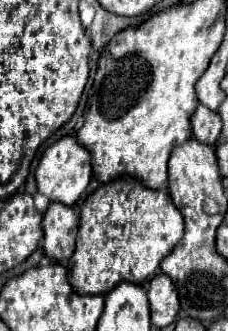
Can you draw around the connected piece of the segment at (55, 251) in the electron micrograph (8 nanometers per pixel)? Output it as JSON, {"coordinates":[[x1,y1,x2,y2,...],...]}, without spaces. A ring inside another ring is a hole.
{"coordinates":[[51,203,47,213,43,215,41,229,43,229,43,253,53,263,69,261,75,251,75,237,77,237,77,213,69,211,69,207,57,207]]}

